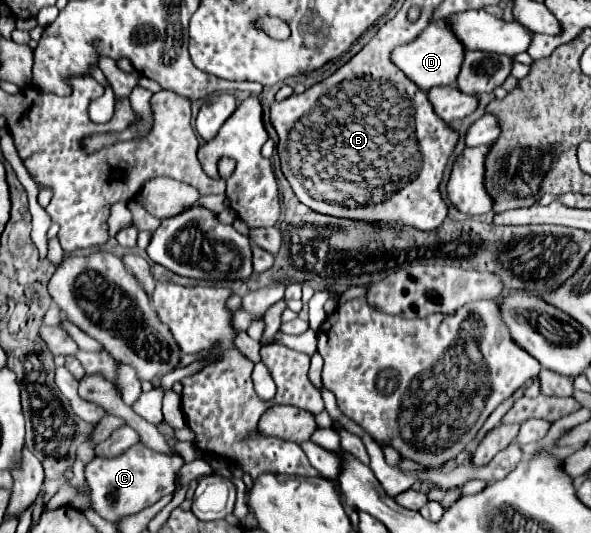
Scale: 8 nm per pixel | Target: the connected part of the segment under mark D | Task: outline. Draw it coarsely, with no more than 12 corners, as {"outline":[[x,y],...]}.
{"outline":[[440,19],[390,59],[428,91],[456,85],[464,47]]}

